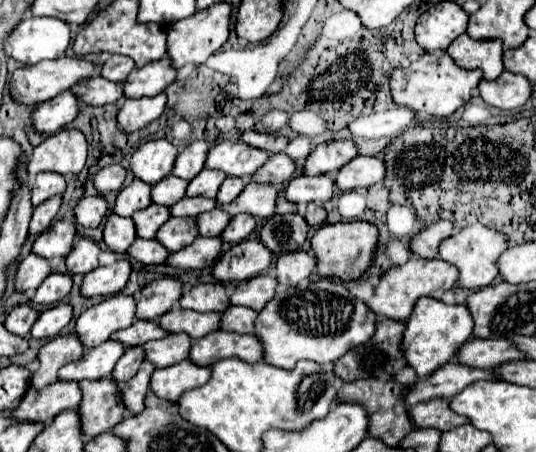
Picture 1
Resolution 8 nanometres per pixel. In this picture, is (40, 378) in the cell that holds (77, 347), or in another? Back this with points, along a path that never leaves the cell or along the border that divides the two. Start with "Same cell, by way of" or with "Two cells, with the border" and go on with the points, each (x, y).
Same cell, by way of (58, 358)

